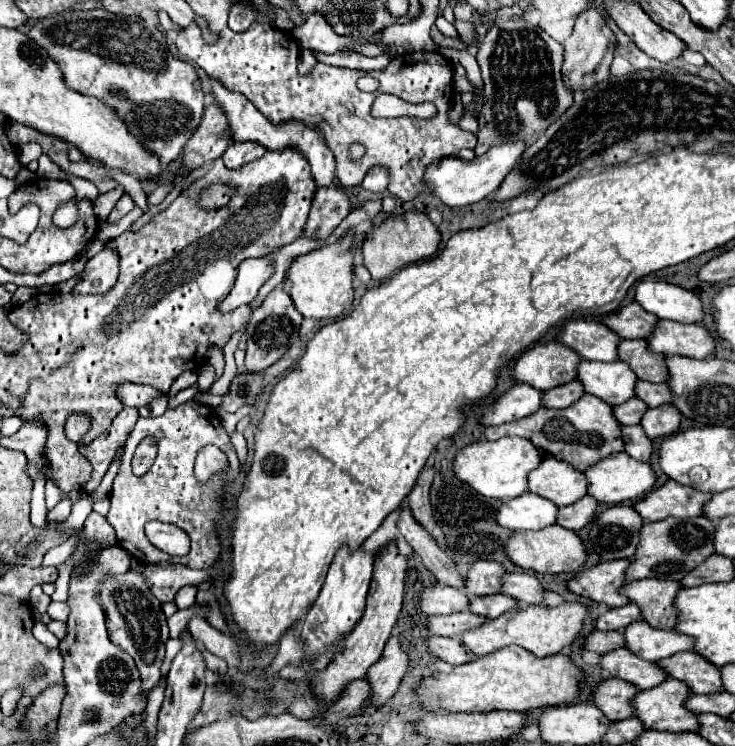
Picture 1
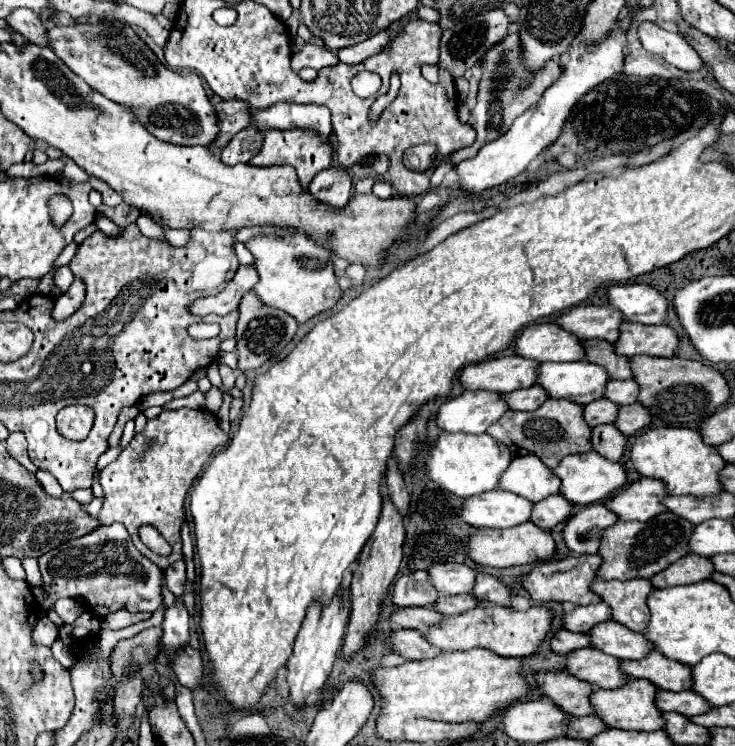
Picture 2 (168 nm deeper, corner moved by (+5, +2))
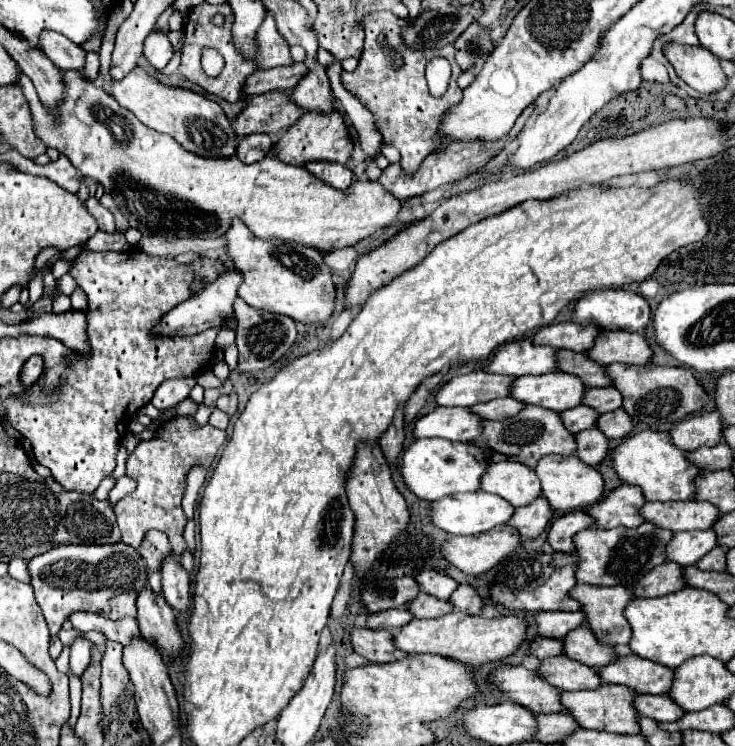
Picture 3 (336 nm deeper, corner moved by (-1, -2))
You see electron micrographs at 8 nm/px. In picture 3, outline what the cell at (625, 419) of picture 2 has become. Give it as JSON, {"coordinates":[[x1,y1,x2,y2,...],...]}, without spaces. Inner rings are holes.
{"coordinates":[[610,411,598,415,596,427,608,437,608,439,624,439,632,431,632,419,626,415,626,411]]}

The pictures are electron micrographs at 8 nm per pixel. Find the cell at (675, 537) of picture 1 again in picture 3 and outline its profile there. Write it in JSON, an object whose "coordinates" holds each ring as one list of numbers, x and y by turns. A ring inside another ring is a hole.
{"coordinates":[[642,523,636,529,584,529,578,531,574,535,574,547,576,547,576,555,578,555,578,563,576,563,576,581,578,583,588,583,588,585,624,585,630,587,630,583,636,583,646,571,654,569,656,565,666,561,666,543,670,541,670,533,666,529,654,527,652,523]]}

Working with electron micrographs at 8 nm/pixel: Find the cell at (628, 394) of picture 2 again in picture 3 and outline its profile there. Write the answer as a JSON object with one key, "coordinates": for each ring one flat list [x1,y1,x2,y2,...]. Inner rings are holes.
{"coordinates":[[614,387,588,389,582,395,582,405,588,405,598,413,608,413,608,411,622,407,622,395,618,395,618,391,614,391]]}

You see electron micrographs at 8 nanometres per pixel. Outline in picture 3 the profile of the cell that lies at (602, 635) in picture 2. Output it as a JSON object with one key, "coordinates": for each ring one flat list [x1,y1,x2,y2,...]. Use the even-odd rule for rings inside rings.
{"coordinates":[[578,627,574,631,570,631,564,639,564,655,572,661,584,663,588,667,602,667,606,663,610,663,610,659,616,659,616,651,614,647,606,647,602,643,598,643,592,635,592,631,588,631,588,627]]}

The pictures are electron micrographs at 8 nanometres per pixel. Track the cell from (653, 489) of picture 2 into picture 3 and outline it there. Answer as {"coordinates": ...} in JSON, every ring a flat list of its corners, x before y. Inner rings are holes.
{"coordinates":[[620,485,594,503,586,513,594,519,594,527,598,529,614,529,614,527,638,527,644,519,638,515,638,507,642,507,642,491,634,485]]}

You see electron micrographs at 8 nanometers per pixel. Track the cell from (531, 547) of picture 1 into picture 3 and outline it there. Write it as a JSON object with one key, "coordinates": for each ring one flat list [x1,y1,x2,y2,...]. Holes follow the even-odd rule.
{"coordinates":[[494,527,482,535,450,537,442,543,442,555,446,561,468,575,480,575,496,567,506,555,516,551,520,545,520,535,508,527]]}

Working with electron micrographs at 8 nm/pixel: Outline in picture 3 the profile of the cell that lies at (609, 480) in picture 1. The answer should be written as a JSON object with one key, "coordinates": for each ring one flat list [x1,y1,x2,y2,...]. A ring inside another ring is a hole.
{"coordinates":[[546,455,538,461,534,467,540,485,542,485,542,497,548,501,550,509,556,513,566,513,574,509,586,509,594,505,604,495,604,481,602,475,594,467,586,467,576,455]]}

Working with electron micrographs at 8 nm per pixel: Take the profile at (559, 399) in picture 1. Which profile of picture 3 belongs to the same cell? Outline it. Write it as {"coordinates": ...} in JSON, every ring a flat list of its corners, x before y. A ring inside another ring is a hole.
{"coordinates":[[492,399,488,403,476,403,474,407,470,407,470,411,482,419,508,419,512,415,516,415,522,409,522,403,514,403,514,399]]}

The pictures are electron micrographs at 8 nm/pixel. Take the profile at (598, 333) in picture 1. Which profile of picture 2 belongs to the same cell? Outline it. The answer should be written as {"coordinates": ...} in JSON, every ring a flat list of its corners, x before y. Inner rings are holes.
{"coordinates":[[556,323,528,325,516,339,514,349,518,355,538,361,582,361,582,339,562,329]]}

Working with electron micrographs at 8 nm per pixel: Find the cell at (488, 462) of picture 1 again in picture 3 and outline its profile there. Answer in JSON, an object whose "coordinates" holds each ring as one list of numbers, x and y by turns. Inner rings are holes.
{"coordinates":[[418,439,400,457,400,473,406,489,410,489,418,499,442,499,454,493,478,491,478,479,486,471,488,461,484,453,470,443,454,443,448,439]]}

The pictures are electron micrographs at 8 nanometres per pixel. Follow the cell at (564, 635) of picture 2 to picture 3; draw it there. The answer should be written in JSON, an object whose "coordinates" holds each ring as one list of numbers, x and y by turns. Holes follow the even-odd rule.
{"coordinates":[[534,637,532,643,528,645,530,655,536,659,546,659,546,657,556,657,562,655,562,641,560,639,542,639,542,637]]}

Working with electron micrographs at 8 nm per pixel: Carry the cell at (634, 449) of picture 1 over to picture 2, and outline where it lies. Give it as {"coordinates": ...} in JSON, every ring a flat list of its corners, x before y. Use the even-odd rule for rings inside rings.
{"coordinates":[[600,425,592,429,592,447,610,461,620,461,628,445,628,437,616,425]]}

